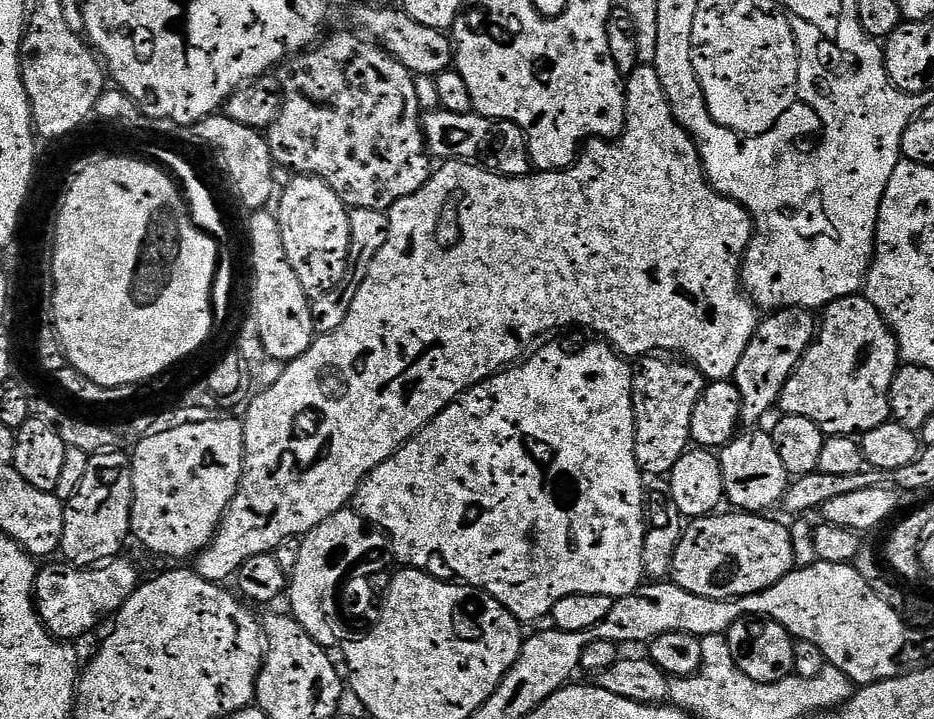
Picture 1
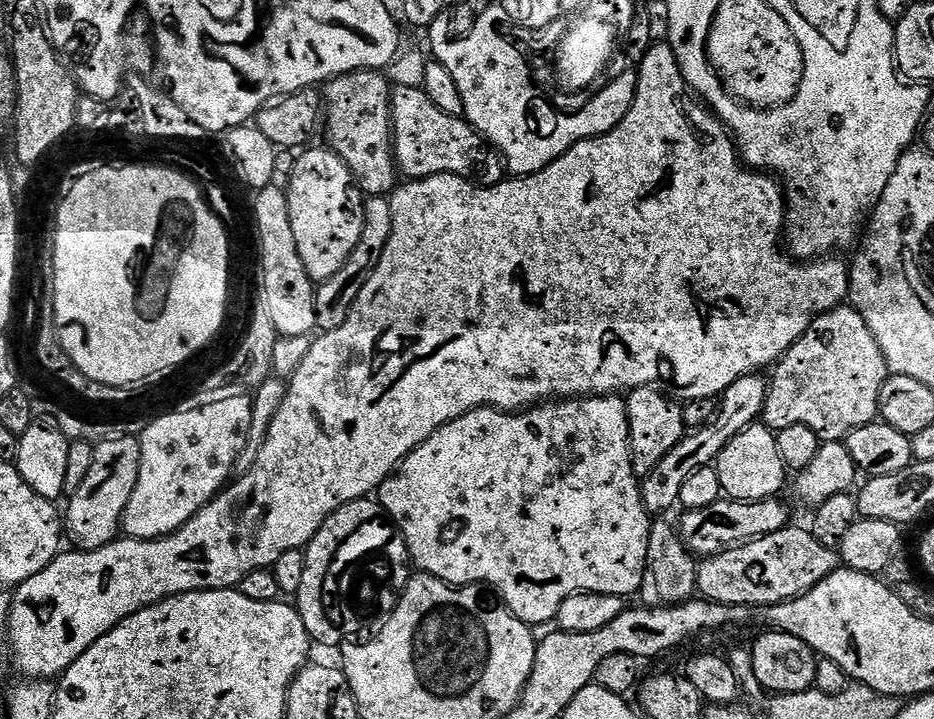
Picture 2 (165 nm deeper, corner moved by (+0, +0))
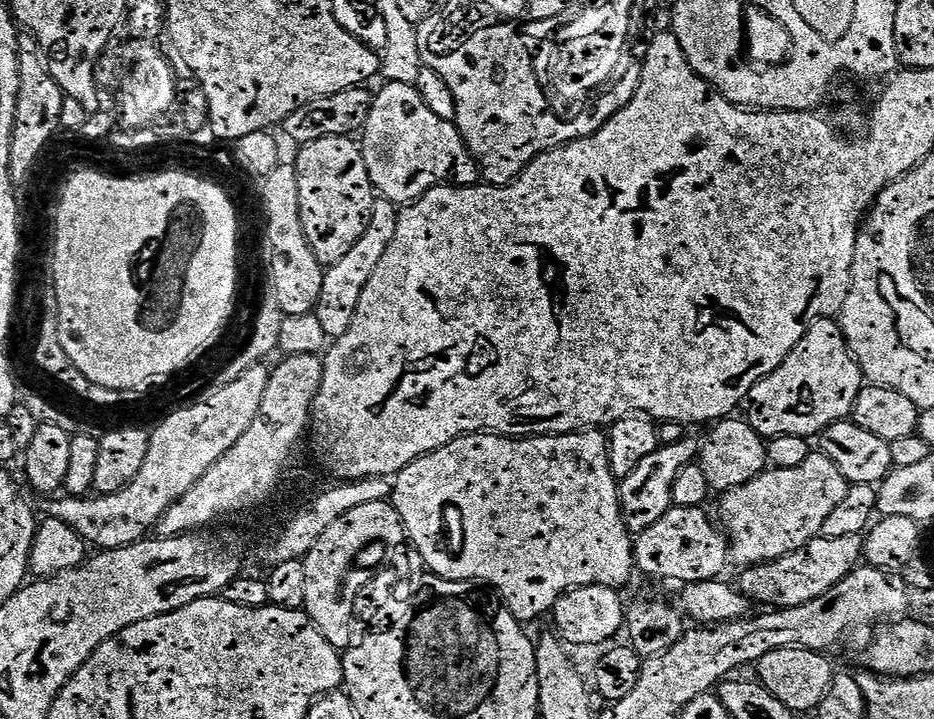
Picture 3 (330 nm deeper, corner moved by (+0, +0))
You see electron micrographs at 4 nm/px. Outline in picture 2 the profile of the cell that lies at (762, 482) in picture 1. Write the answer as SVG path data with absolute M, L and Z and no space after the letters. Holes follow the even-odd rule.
M757 422L747 424L743 430L725 442L725 448L717 454L714 467L720 483L720 491L729 500L766 500L777 495L784 484L786 465L776 449L773 429Z

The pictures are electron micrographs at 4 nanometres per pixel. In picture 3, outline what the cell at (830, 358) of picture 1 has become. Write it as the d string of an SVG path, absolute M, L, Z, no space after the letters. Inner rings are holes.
M835 319L814 321L798 346L766 378L748 391L746 419L758 435L819 437L830 425L849 419L866 377Z

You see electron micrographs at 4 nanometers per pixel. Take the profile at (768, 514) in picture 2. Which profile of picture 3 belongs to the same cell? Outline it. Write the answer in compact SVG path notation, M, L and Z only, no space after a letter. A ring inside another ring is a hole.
M673 506L654 526L639 533L634 540L636 567L642 573L653 576L656 580L677 580L680 586L697 584L703 580L714 580L723 577L724 567L730 564L730 541L723 531L704 513L703 507L677 508Z

